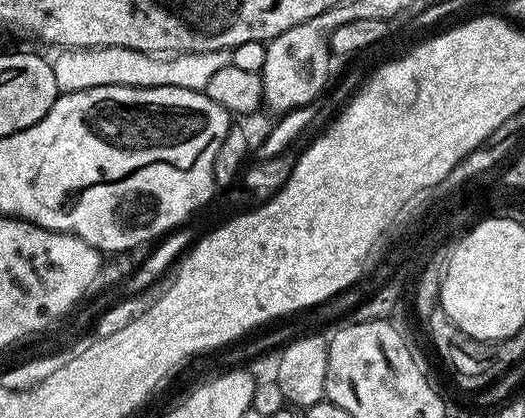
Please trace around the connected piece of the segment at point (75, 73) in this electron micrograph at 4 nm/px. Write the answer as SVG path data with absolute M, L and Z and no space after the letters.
M99 47L98 49L61 49L51 64L55 71L55 83L61 93L74 93L91 87L104 85L130 85L147 87L183 87L204 90L207 79L231 63L228 49L210 53L178 53L176 55L154 55L131 51L127 47Z

